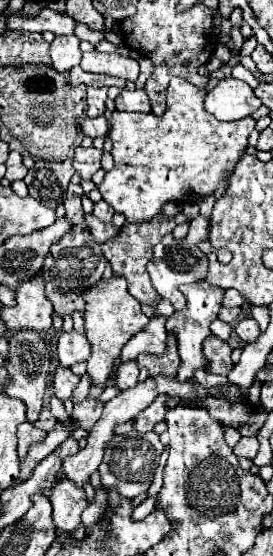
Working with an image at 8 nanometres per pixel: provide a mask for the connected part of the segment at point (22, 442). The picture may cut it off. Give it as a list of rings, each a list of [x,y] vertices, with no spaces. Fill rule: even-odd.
[[[29,421],[21,423],[19,429],[17,429],[17,439],[19,439],[19,457],[23,459],[23,457],[27,455],[29,445],[39,443],[39,441],[43,441],[45,437],[47,437],[47,431],[41,431],[41,429],[33,427]]]

